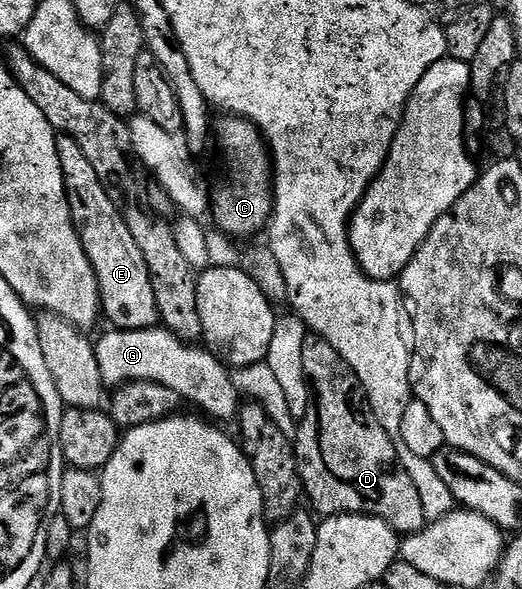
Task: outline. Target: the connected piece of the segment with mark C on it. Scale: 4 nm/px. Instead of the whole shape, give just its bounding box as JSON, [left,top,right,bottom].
[211,113,273,237]

